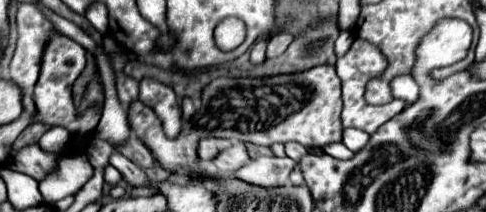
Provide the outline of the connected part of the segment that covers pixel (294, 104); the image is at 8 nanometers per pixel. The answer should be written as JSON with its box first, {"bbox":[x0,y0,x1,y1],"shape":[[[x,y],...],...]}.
{"bbox":[130,65,342,175],"shape":[[[322,65],[304,73],[278,75],[266,79],[228,79],[218,77],[202,91],[202,109],[182,125],[182,131],[176,139],[168,139],[158,121],[156,113],[144,103],[136,101],[130,105],[130,127],[154,153],[160,165],[168,171],[178,171],[186,167],[192,173],[200,175],[196,145],[202,137],[226,137],[244,143],[262,145],[262,133],[272,143],[294,141],[305,147],[324,147],[328,143],[342,139],[340,123],[340,81],[334,73],[334,67]]]}

